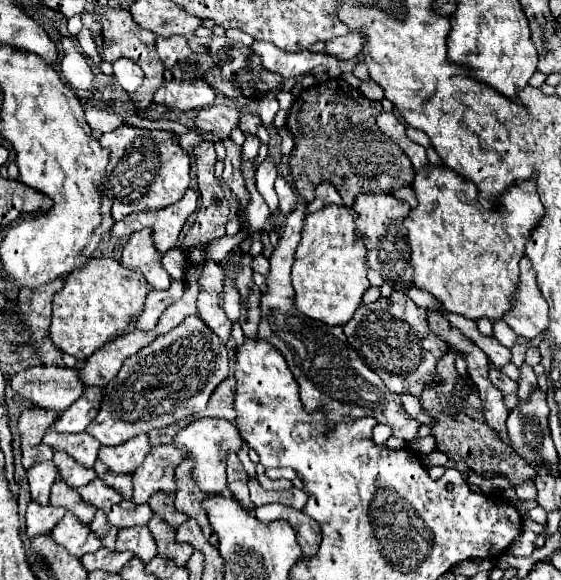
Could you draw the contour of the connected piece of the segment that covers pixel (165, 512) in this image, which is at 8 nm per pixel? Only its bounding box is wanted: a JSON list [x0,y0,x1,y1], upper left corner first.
[148,493,186,529]

